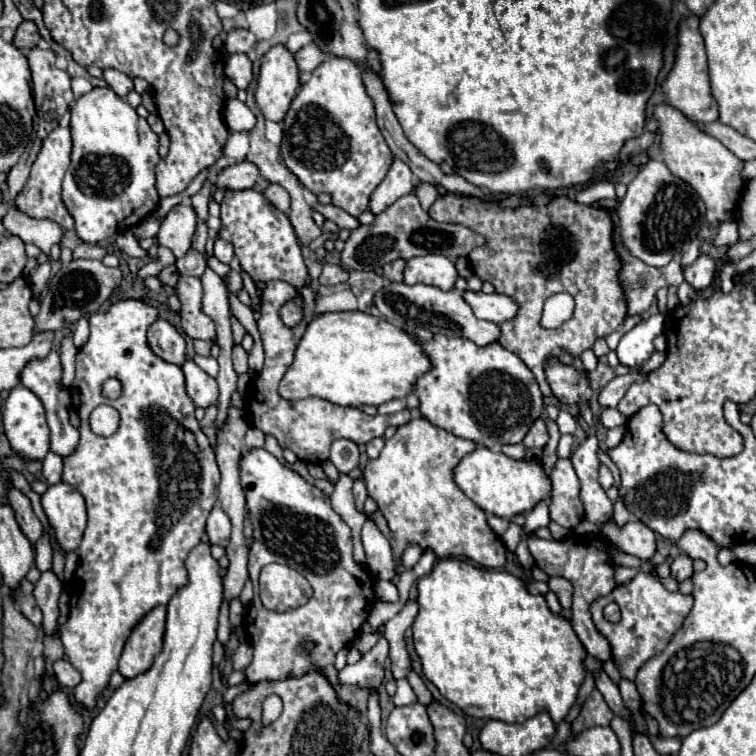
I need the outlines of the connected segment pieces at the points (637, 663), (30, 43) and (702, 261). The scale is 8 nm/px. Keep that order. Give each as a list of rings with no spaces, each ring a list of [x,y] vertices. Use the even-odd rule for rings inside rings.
[[[638,573],[632,581],[614,587],[606,597],[600,597],[590,605],[592,621],[594,621],[596,629],[608,639],[608,643],[612,647],[614,665],[618,667],[618,671],[624,679],[634,681],[642,663],[648,661],[650,657],[662,653],[662,649],[666,649],[670,637],[680,629],[682,621],[690,613],[692,601],[694,601],[692,595],[684,595],[680,591],[668,591],[660,583],[658,577],[654,577],[650,573]],[[610,601],[616,601],[622,609],[622,619],[618,623],[608,623],[602,617],[602,607],[608,605]]]
[[[22,21],[20,27],[16,29],[14,45],[18,49],[32,49],[38,45],[38,41],[40,41],[40,33],[38,33],[36,25],[32,21]]]
[[[702,253],[692,265],[684,267],[684,279],[692,285],[692,287],[698,287],[698,289],[706,289],[714,277],[714,271],[716,271],[716,261]]]

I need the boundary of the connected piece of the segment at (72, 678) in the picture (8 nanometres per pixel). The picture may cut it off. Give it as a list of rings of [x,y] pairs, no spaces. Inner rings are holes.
[[[66,659],[54,661],[54,675],[60,681],[60,685],[64,685],[68,689],[72,689],[74,685],[78,685],[78,681],[80,681],[80,673]]]

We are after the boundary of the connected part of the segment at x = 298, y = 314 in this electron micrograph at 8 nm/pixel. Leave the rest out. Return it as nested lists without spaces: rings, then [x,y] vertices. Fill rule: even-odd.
[[[300,301],[288,303],[288,305],[284,307],[284,311],[280,311],[280,317],[282,317],[282,321],[284,321],[288,327],[298,325],[298,323],[300,323],[300,319],[302,319],[302,309],[300,309],[300,305],[298,305],[298,303],[300,303]]]

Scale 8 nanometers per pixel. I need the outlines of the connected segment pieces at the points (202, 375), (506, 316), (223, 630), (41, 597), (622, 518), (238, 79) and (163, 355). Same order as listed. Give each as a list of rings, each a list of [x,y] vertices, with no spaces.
[[[186,361],[182,365],[186,379],[186,393],[194,401],[196,407],[218,405],[218,383],[206,371],[202,371],[194,361]]]
[[[464,291],[464,299],[470,303],[470,307],[478,319],[486,319],[496,325],[514,319],[520,309],[520,305],[514,297],[500,295],[500,293],[486,295],[482,291],[478,291],[478,293]]]
[[[224,599],[220,607],[220,621],[218,621],[218,639],[220,643],[226,643],[230,637],[230,623],[228,623],[228,601]]]
[[[52,571],[42,573],[40,581],[34,585],[34,599],[36,605],[44,613],[44,623],[42,629],[46,635],[58,635],[60,625],[58,625],[58,597],[62,593],[62,583]]]
[[[618,499],[618,501],[614,503],[614,521],[616,521],[618,525],[624,525],[624,523],[626,523],[626,521],[630,521],[630,519],[634,519],[634,515],[626,509],[624,501],[622,501],[622,499]]]
[[[234,53],[228,57],[224,73],[236,83],[238,89],[246,89],[252,81],[252,63],[244,53]]]
[[[158,319],[148,327],[148,345],[154,355],[168,363],[182,365],[186,361],[184,337],[164,319]]]

